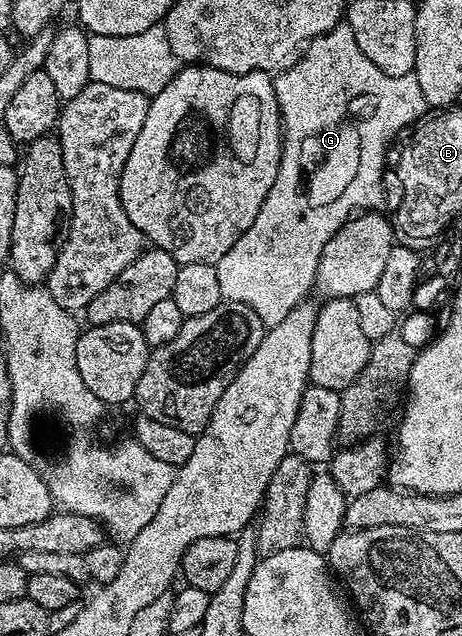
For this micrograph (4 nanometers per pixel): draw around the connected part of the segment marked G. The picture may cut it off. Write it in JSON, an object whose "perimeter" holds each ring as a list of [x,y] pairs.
{"perimeter":[[[344,20],[338,22],[331,32],[327,32],[309,43],[293,65],[280,71],[273,78],[273,87],[277,105],[281,107],[281,125],[283,127],[279,172],[275,176],[275,184],[271,184],[271,192],[267,192],[267,200],[263,200],[263,208],[259,208],[259,216],[255,216],[251,228],[247,228],[247,232],[243,232],[243,236],[239,236],[239,240],[235,240],[235,244],[227,252],[227,256],[223,256],[215,264],[219,272],[219,292],[222,299],[227,302],[247,304],[247,308],[251,308],[251,312],[255,312],[255,316],[259,316],[259,320],[267,328],[275,324],[283,324],[283,320],[287,320],[287,312],[291,312],[298,304],[310,297],[309,290],[311,294],[317,280],[319,260],[323,256],[323,248],[327,244],[327,240],[331,240],[331,236],[335,236],[335,232],[339,232],[339,228],[343,228],[343,224],[354,217],[358,208],[380,207],[377,205],[381,202],[381,177],[385,174],[385,153],[389,150],[389,141],[400,130],[408,131],[414,124],[422,121],[427,114],[427,103],[423,96],[423,88],[419,88],[419,80],[412,73],[403,76],[387,76],[383,72],[379,72],[379,68],[375,68],[375,64],[371,64],[371,60],[367,60],[367,56],[363,56],[359,44],[355,44],[355,32],[351,32],[348,22]]]}

